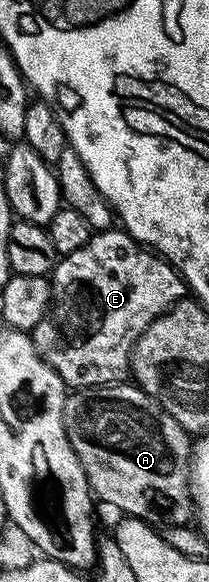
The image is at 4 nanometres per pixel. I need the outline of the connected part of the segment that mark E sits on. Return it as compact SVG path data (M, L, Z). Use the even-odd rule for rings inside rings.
M123 230L95 233L86 246L68 256L60 256L50 273L50 283L52 303L48 306L47 317L34 330L34 339L40 357L72 390L99 388L101 384L123 381L130 372L134 346L146 326L186 296L184 277L179 271Z

